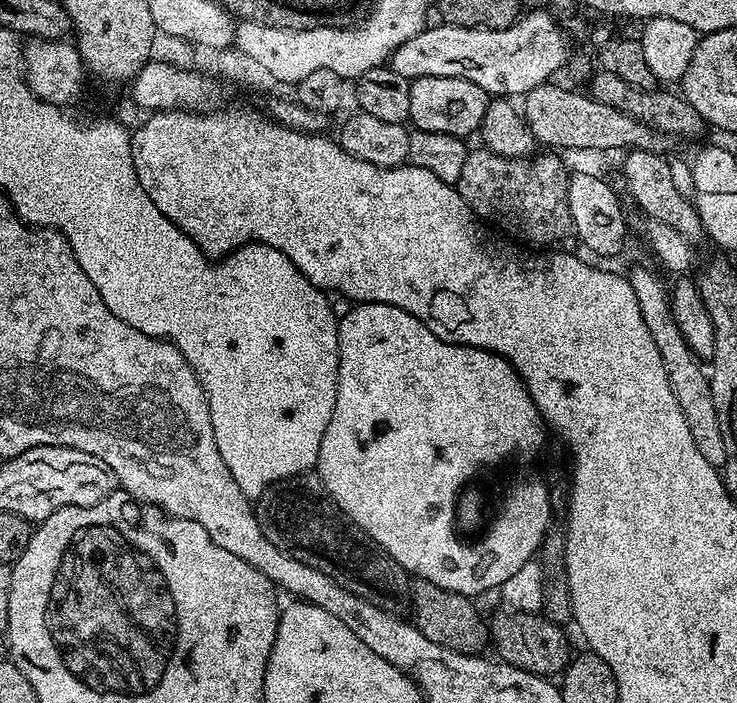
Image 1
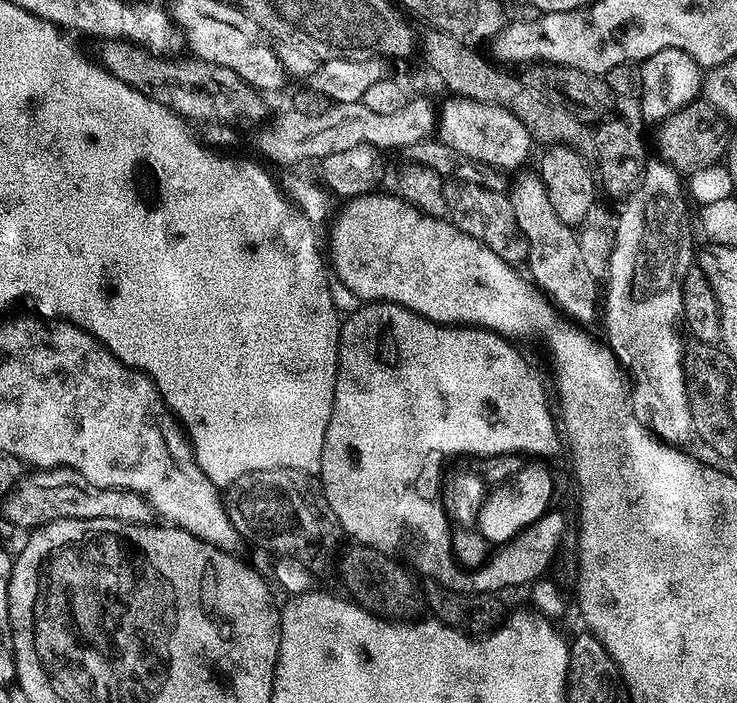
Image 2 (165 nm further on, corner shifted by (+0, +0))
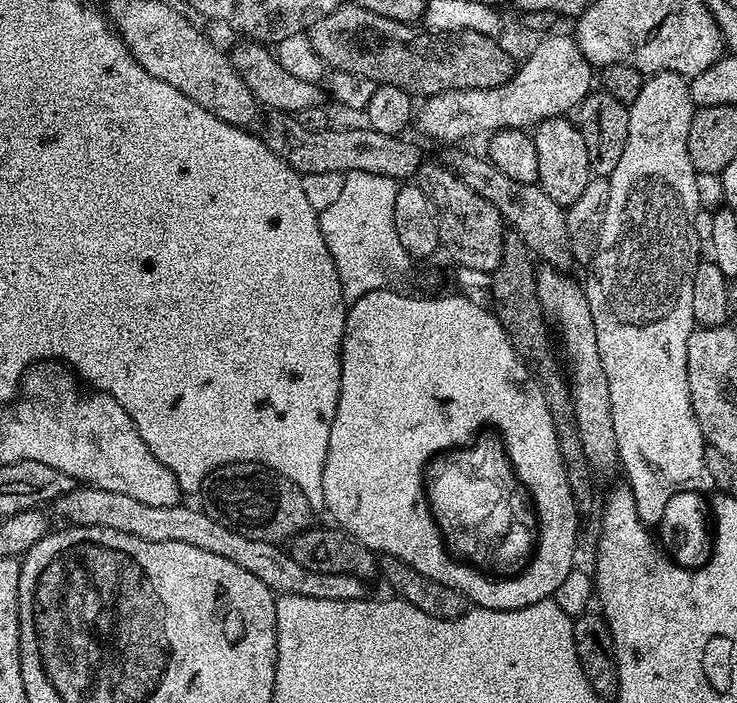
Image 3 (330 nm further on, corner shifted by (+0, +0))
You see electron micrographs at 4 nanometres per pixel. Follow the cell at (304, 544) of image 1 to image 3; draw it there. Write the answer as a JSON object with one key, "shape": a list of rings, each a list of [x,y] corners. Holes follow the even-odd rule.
{"shape":[[[247,462],[224,464],[205,478],[202,485],[203,511],[210,518],[238,530],[255,540],[279,545],[291,541],[313,523],[314,509],[306,502],[306,494],[294,482],[263,466]],[[284,540],[284,541],[280,541]]]}

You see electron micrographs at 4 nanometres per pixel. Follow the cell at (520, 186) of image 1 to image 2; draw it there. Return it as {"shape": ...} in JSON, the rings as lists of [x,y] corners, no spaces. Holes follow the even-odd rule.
{"shape":[[[475,182],[449,183],[444,190],[452,223],[458,225],[466,234],[478,238],[498,258],[513,266],[520,266],[528,259],[528,239],[520,232],[512,204],[504,192],[495,192]]]}

